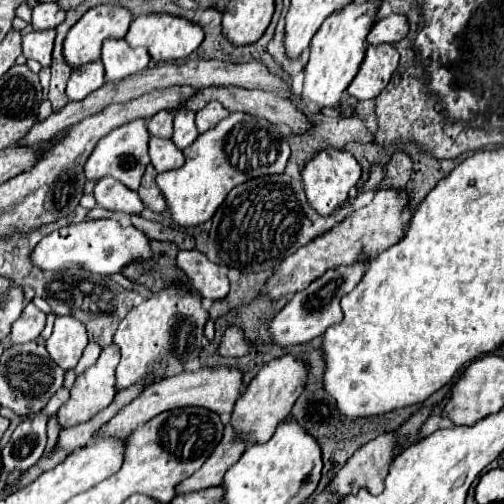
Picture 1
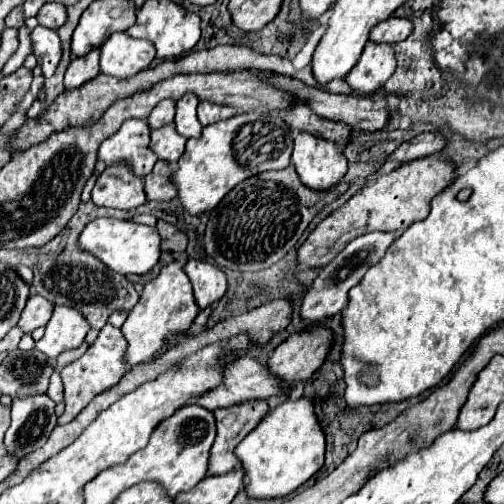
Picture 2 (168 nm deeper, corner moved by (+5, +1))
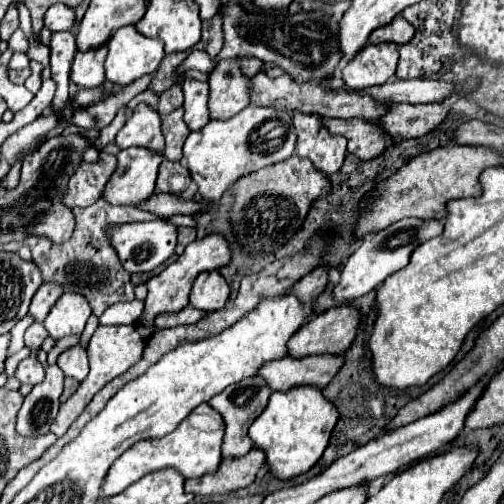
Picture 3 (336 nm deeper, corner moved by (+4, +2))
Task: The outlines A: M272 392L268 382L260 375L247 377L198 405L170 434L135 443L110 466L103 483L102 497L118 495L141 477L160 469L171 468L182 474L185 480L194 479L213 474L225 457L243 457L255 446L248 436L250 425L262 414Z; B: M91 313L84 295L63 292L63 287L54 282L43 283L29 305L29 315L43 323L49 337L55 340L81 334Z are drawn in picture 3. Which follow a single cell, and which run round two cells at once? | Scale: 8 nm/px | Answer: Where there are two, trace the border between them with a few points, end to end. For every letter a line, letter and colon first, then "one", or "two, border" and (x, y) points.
A: two, border (206, 402), (223, 420), (224, 434), (220, 446), (222, 458)
B: two, border (63, 292), (49, 309), (43, 322)

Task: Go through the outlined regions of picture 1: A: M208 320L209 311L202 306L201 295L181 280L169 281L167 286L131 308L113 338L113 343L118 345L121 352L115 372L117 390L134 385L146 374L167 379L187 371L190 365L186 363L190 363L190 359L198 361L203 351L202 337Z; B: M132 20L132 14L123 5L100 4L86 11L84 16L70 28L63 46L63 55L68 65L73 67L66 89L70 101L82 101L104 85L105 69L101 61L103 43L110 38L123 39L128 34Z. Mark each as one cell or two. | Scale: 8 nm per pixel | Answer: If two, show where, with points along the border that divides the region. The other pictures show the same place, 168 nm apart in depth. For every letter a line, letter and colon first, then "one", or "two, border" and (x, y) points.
A: one
B: two, border (100, 59), (97, 58), (73, 68)

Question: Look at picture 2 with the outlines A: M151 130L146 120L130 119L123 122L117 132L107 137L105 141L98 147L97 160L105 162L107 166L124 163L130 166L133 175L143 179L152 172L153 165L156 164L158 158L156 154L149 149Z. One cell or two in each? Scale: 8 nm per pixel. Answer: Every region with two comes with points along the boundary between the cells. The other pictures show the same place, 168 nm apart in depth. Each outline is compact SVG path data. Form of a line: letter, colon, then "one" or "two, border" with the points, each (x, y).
A: one

